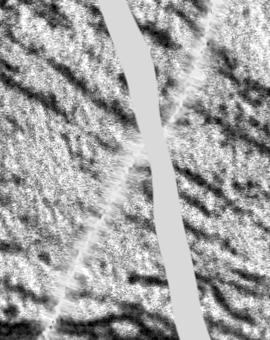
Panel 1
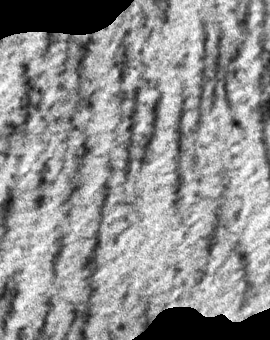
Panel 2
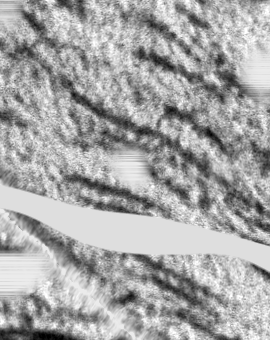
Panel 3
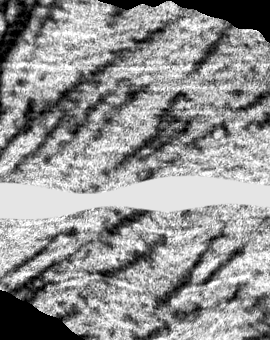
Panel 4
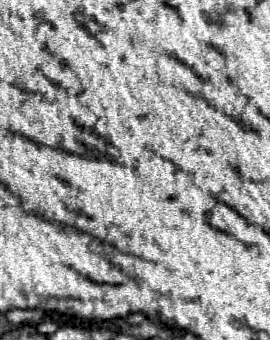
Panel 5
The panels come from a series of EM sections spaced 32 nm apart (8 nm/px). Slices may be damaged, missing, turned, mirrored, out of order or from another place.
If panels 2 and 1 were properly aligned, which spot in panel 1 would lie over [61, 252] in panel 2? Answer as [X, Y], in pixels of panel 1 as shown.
[72, 81]

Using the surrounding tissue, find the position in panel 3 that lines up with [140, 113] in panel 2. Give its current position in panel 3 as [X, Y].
[183, 177]

